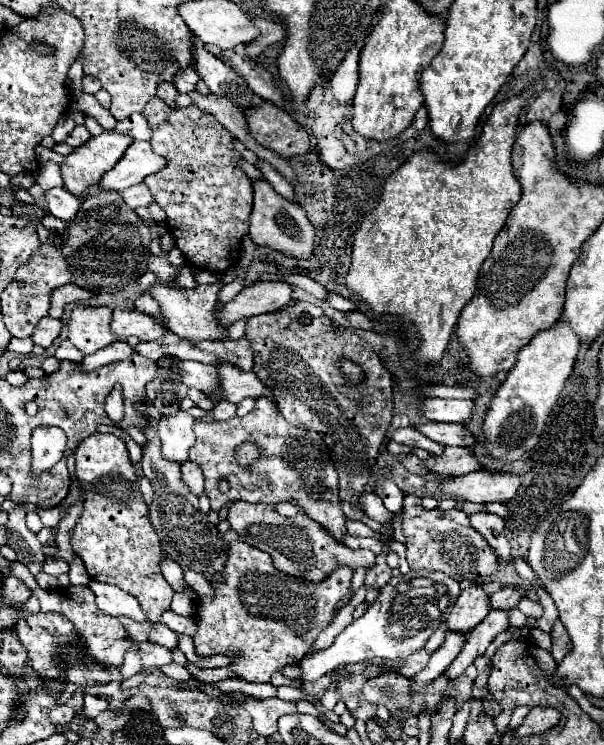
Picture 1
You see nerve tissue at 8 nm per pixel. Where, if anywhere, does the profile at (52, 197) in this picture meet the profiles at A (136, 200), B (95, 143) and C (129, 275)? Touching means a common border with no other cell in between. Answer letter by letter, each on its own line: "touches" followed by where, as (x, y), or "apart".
A: apart
B: touches (70, 192)
C: touches (77, 212)

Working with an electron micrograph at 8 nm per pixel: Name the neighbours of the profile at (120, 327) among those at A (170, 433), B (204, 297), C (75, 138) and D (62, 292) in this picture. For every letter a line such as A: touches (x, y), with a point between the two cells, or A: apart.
A: apart
B: touches (163, 322)
C: apart
D: apart

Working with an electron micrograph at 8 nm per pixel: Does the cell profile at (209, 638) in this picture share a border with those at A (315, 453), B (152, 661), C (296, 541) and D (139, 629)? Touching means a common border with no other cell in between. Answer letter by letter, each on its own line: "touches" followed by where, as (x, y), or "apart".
A: apart
B: apart
C: touches (288, 573)
D: apart

